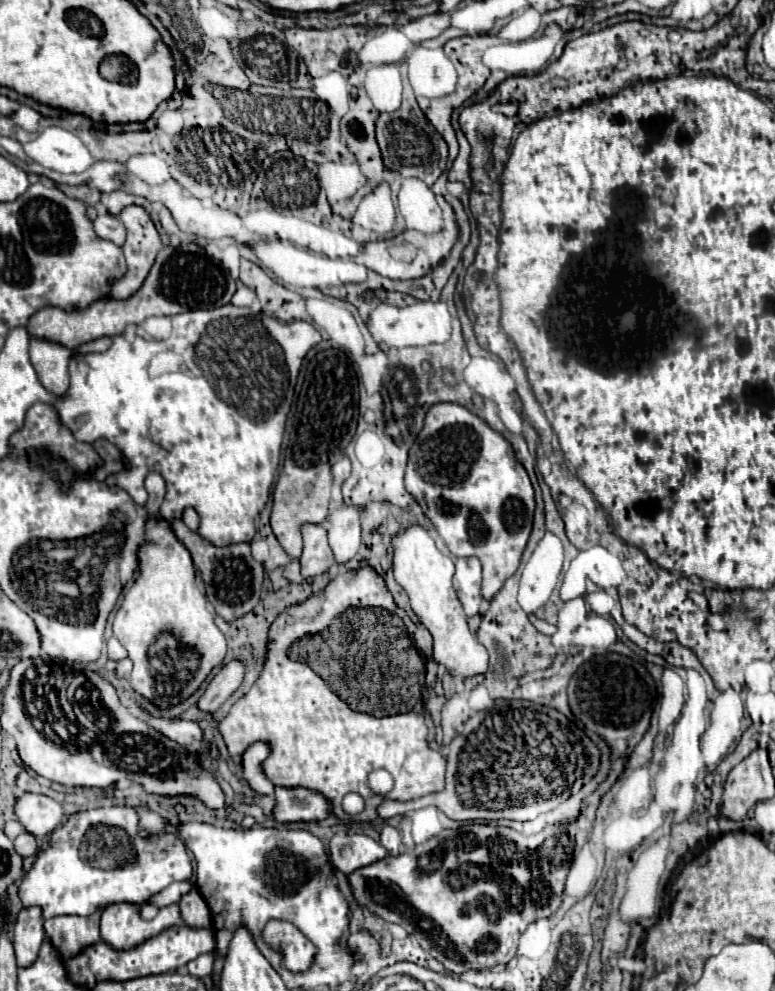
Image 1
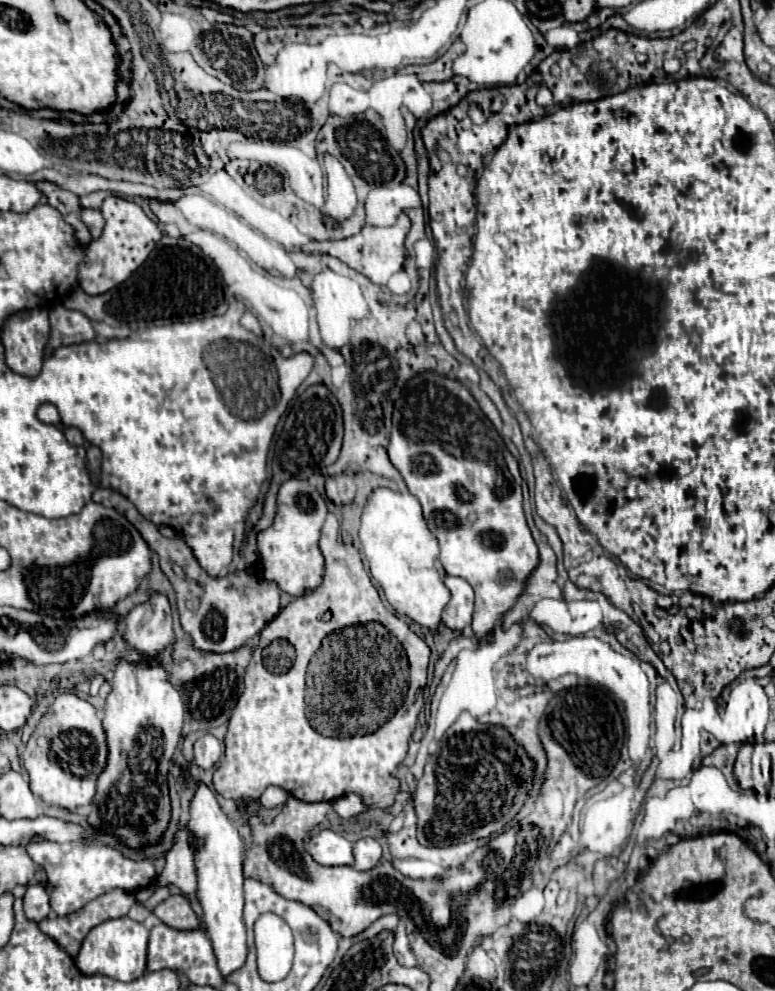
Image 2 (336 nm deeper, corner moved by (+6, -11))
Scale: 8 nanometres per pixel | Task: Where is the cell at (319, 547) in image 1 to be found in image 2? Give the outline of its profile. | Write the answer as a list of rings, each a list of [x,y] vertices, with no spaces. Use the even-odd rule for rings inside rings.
[[[288,479],[278,489],[278,509],[274,523],[256,535],[260,551],[260,581],[274,581],[284,593],[300,597],[306,591],[314,591],[324,577],[324,557],[318,547],[320,529],[328,515],[326,499],[306,481]]]

